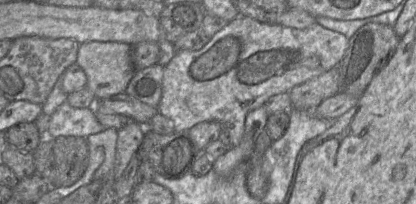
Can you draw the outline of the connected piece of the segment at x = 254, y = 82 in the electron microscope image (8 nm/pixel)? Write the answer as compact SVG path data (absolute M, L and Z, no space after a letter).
M237 16L217 32L199 50L182 50L164 68L162 97L158 112L172 120L176 131L188 131L202 122L217 122L230 136L230 146L237 146L245 131L249 112L265 105L268 99L289 93L300 85L331 68L337 67L348 47L349 39L315 22L305 29L295 29L279 24L267 24L246 16Z

